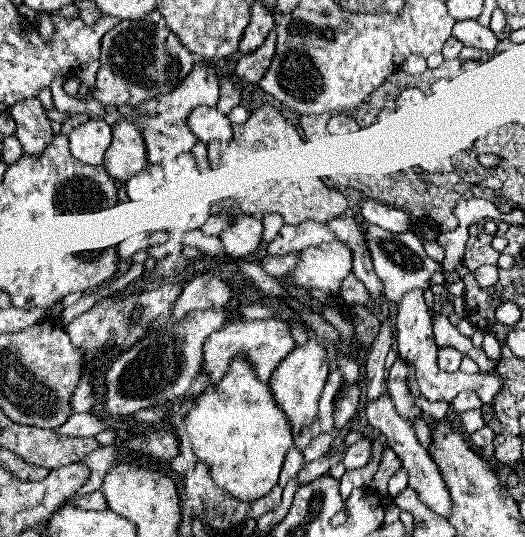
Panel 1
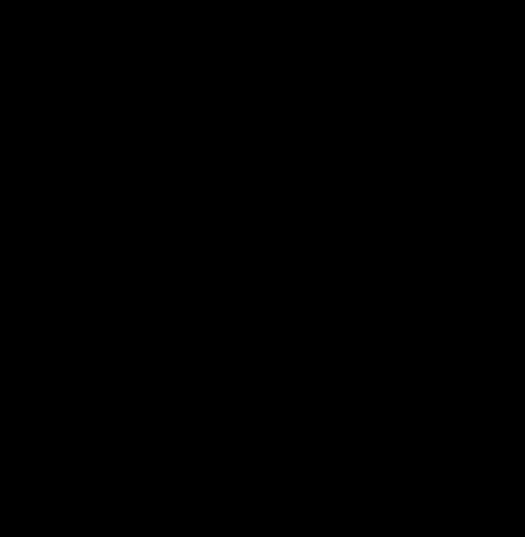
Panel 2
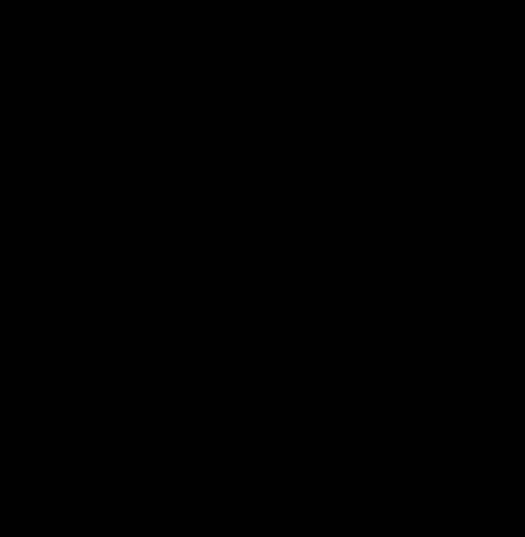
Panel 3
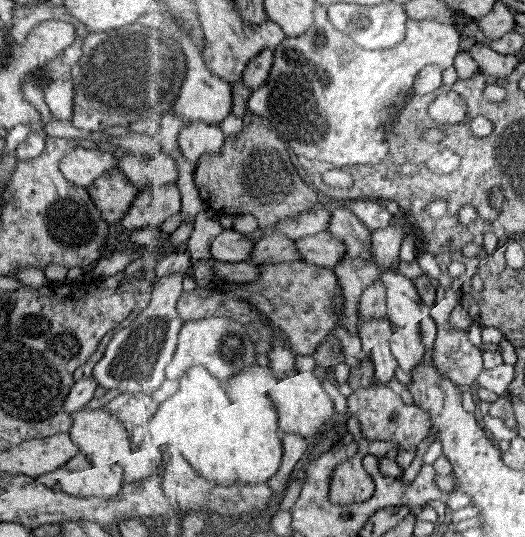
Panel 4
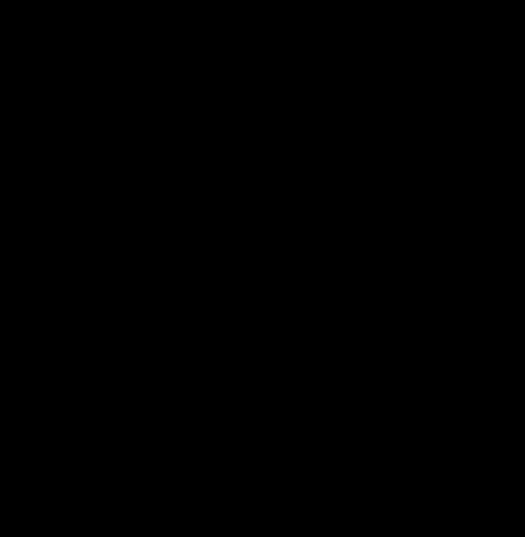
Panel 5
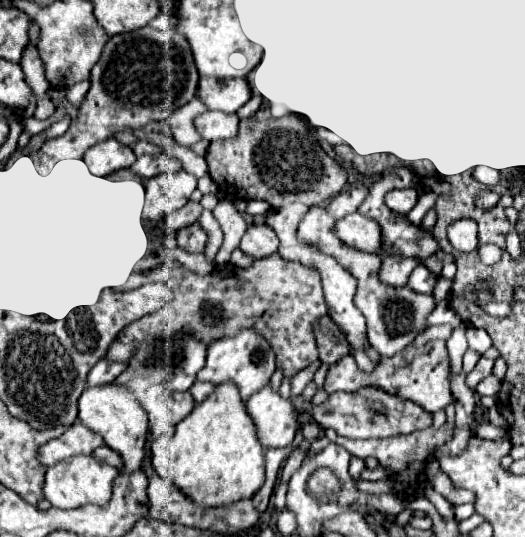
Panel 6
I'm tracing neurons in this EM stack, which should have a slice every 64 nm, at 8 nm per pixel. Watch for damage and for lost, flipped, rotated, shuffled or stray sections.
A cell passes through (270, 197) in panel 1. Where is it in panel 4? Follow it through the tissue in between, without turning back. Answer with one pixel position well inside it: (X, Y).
(253, 174)

